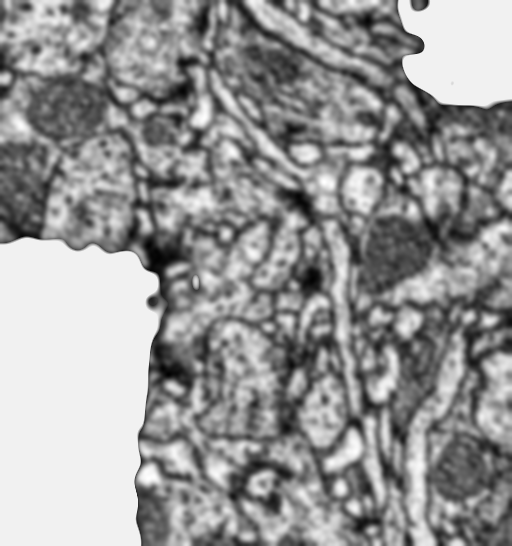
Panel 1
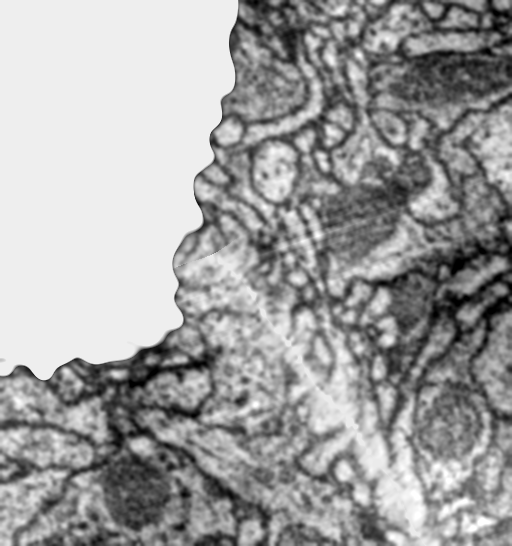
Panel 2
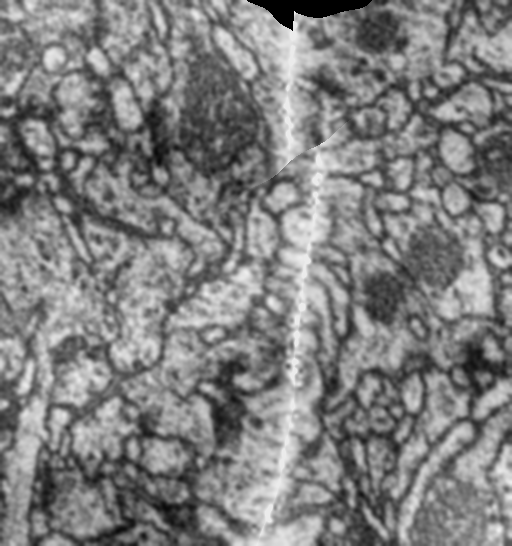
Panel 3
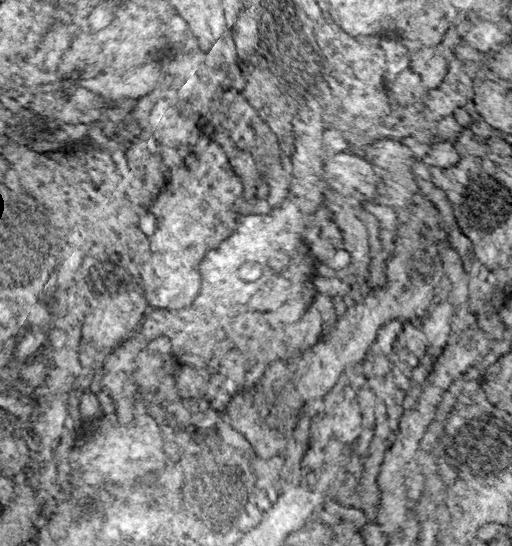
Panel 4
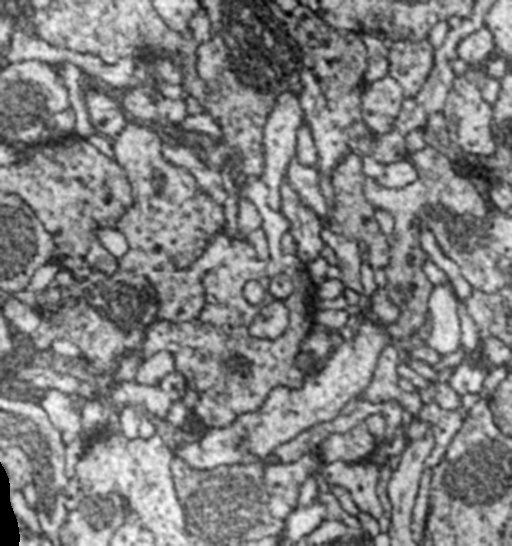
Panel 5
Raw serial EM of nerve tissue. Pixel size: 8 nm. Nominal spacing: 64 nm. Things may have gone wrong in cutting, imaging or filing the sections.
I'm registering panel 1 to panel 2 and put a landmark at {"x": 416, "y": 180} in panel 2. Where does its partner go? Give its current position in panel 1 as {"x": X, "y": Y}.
{"x": 446, "y": 225}

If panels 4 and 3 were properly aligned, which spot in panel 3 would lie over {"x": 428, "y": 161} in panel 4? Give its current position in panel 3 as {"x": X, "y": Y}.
{"x": 379, "y": 202}

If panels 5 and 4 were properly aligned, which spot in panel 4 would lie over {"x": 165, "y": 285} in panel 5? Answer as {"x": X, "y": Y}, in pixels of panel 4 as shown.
{"x": 160, "y": 273}

